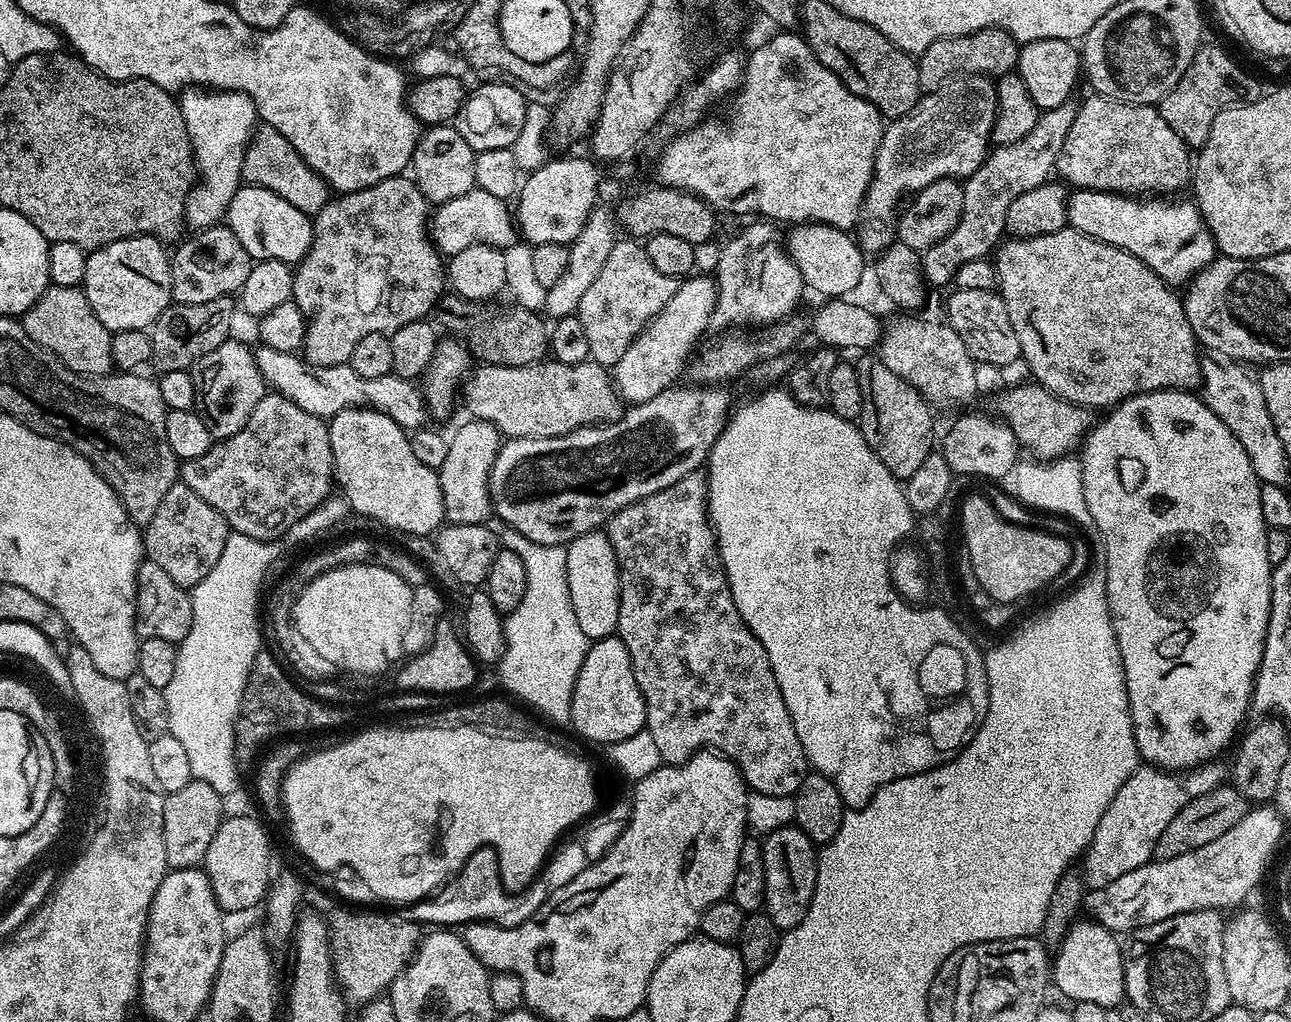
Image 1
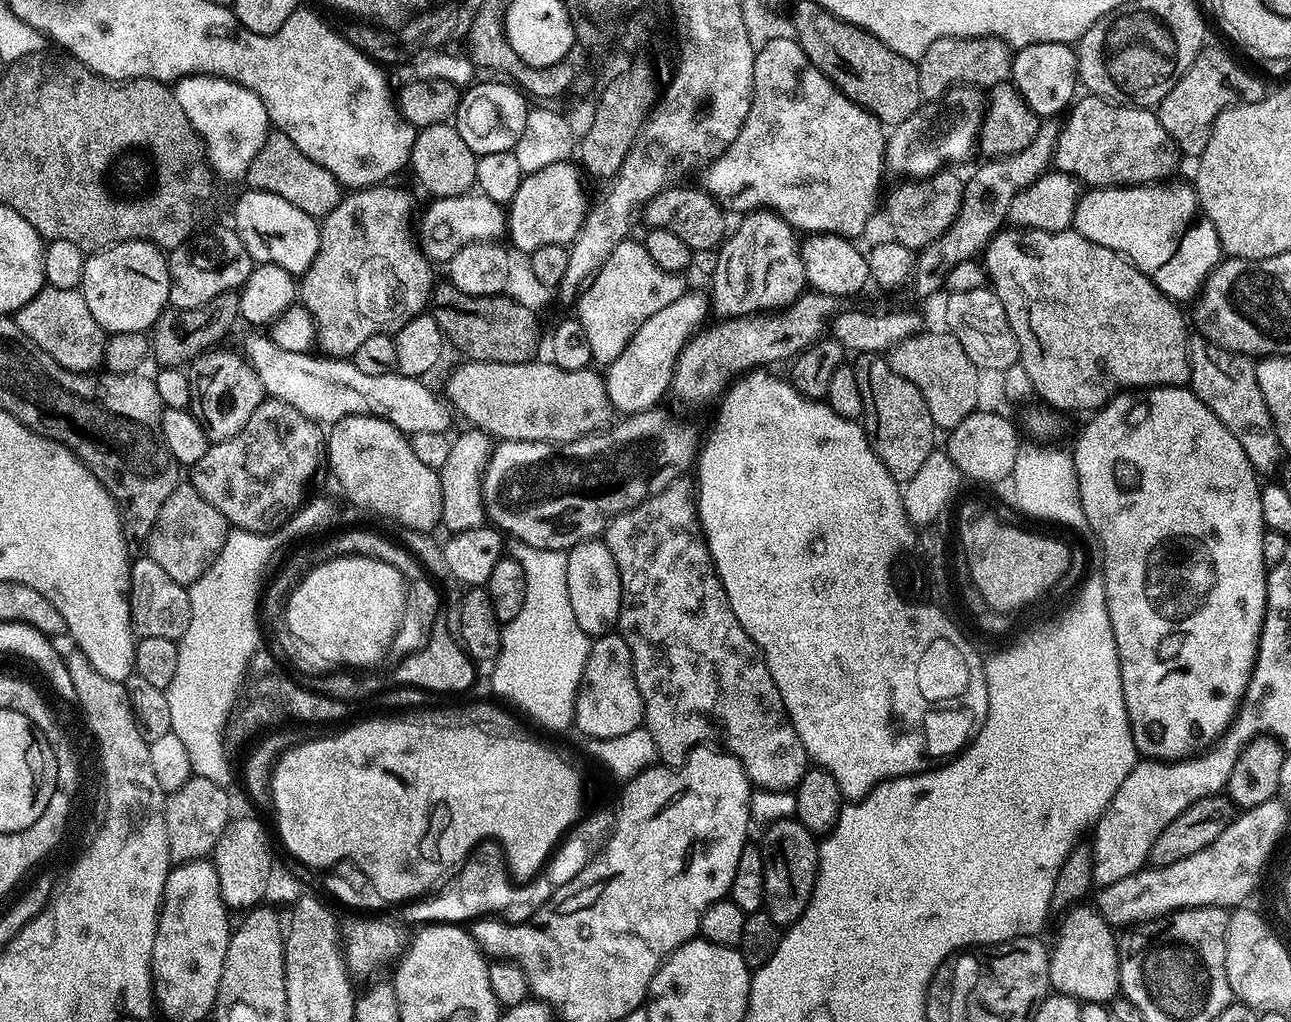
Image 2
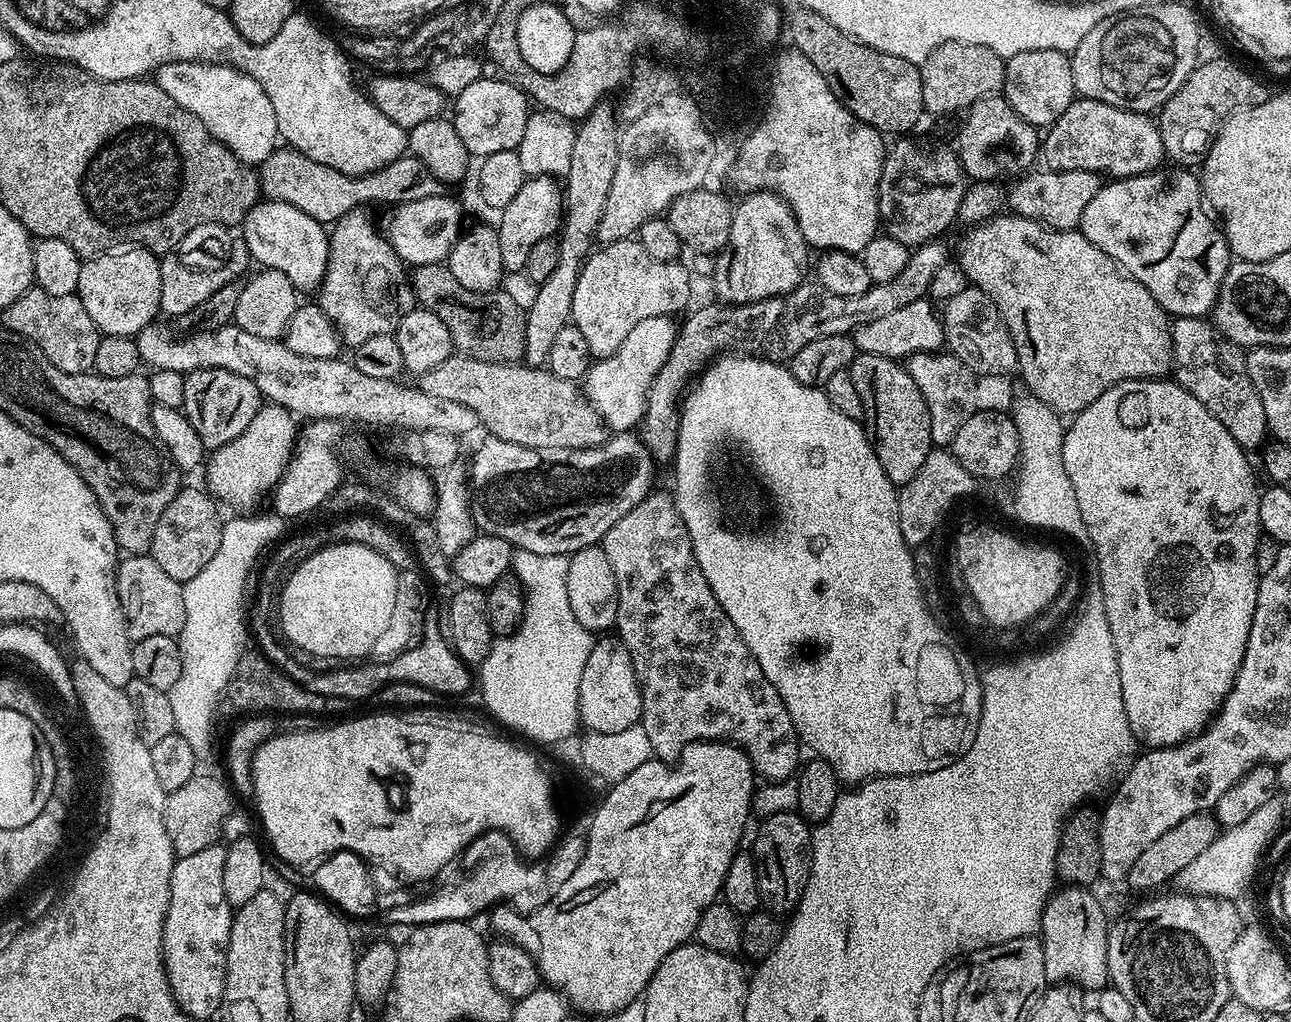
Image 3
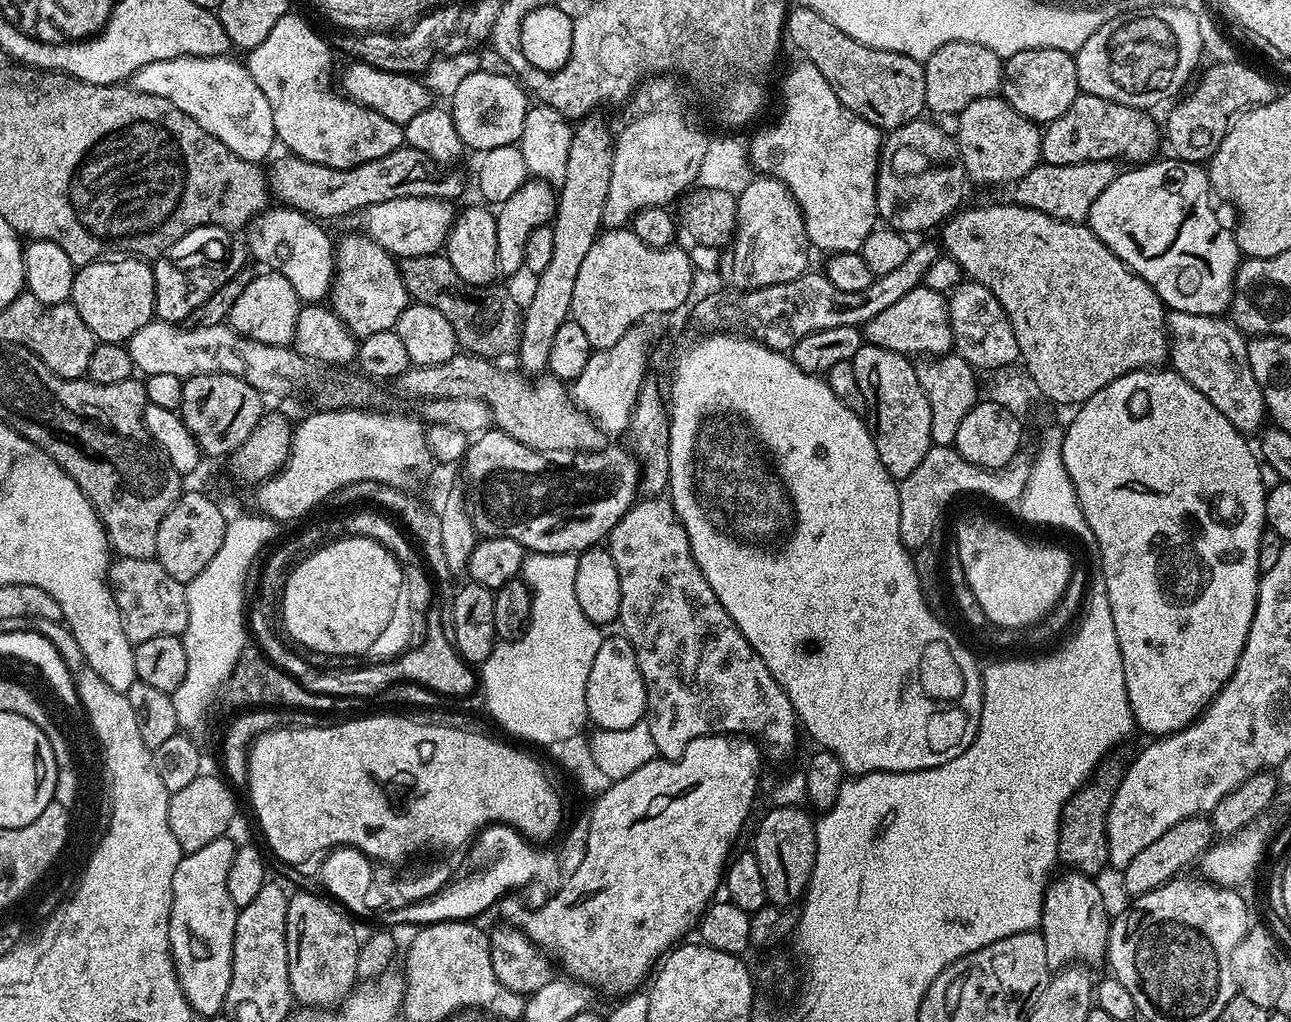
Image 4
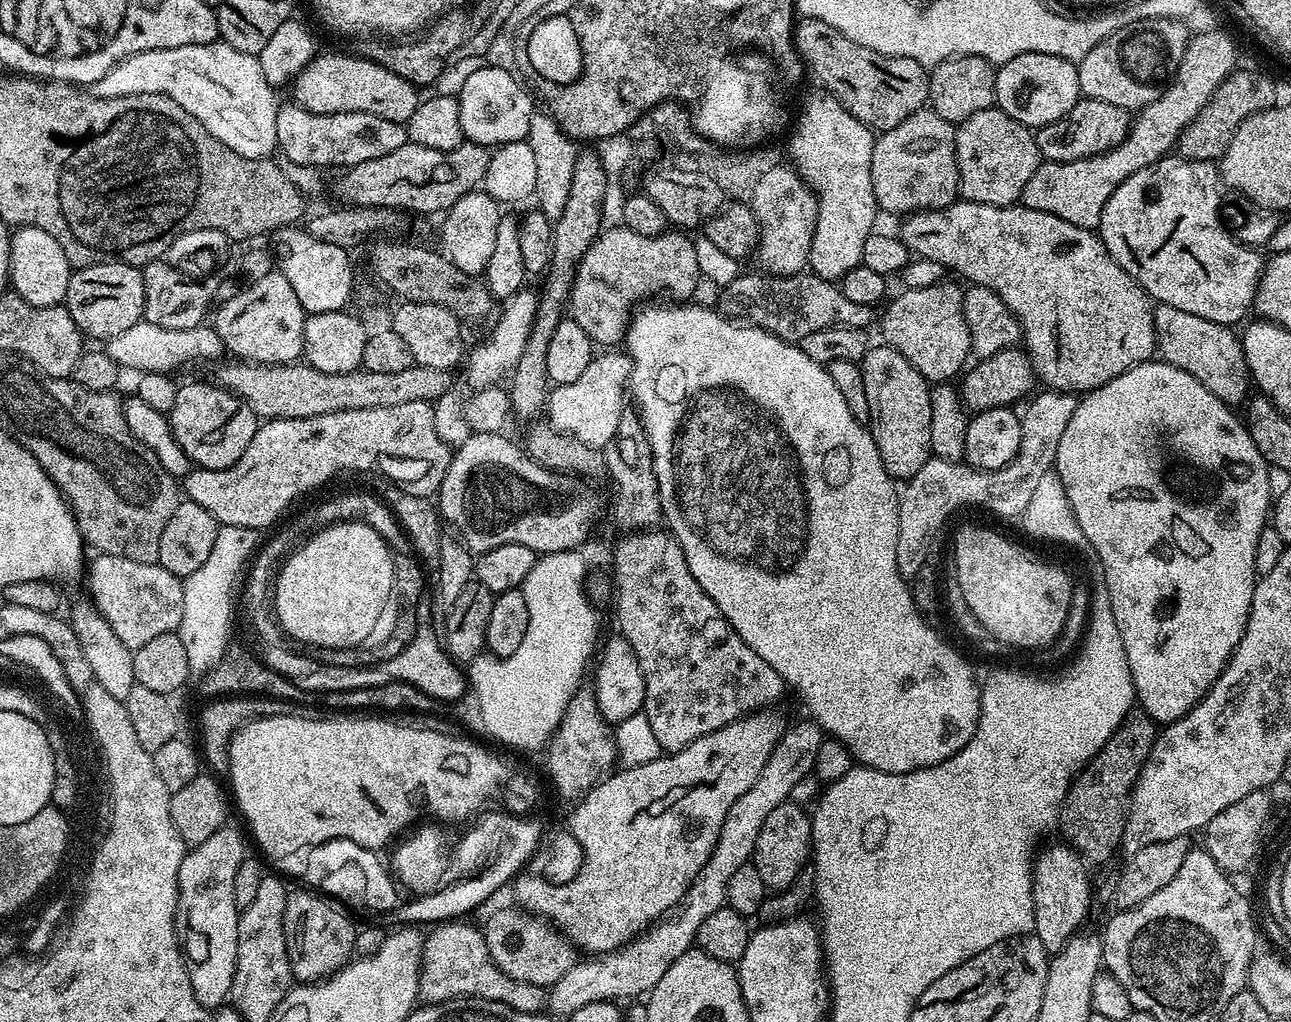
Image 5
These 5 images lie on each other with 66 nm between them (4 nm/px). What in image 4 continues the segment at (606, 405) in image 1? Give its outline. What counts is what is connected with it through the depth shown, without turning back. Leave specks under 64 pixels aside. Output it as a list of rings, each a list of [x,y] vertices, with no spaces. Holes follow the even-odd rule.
[[[457,354],[434,366],[410,366],[396,377],[394,387],[398,395],[419,402],[438,398],[474,398],[492,413],[493,425],[499,431],[522,442],[522,446],[539,452],[600,452],[609,447],[609,437],[591,416],[577,408],[565,381],[551,374],[540,374],[531,384],[527,375],[519,371],[503,372],[496,364],[499,363],[482,356]]]

